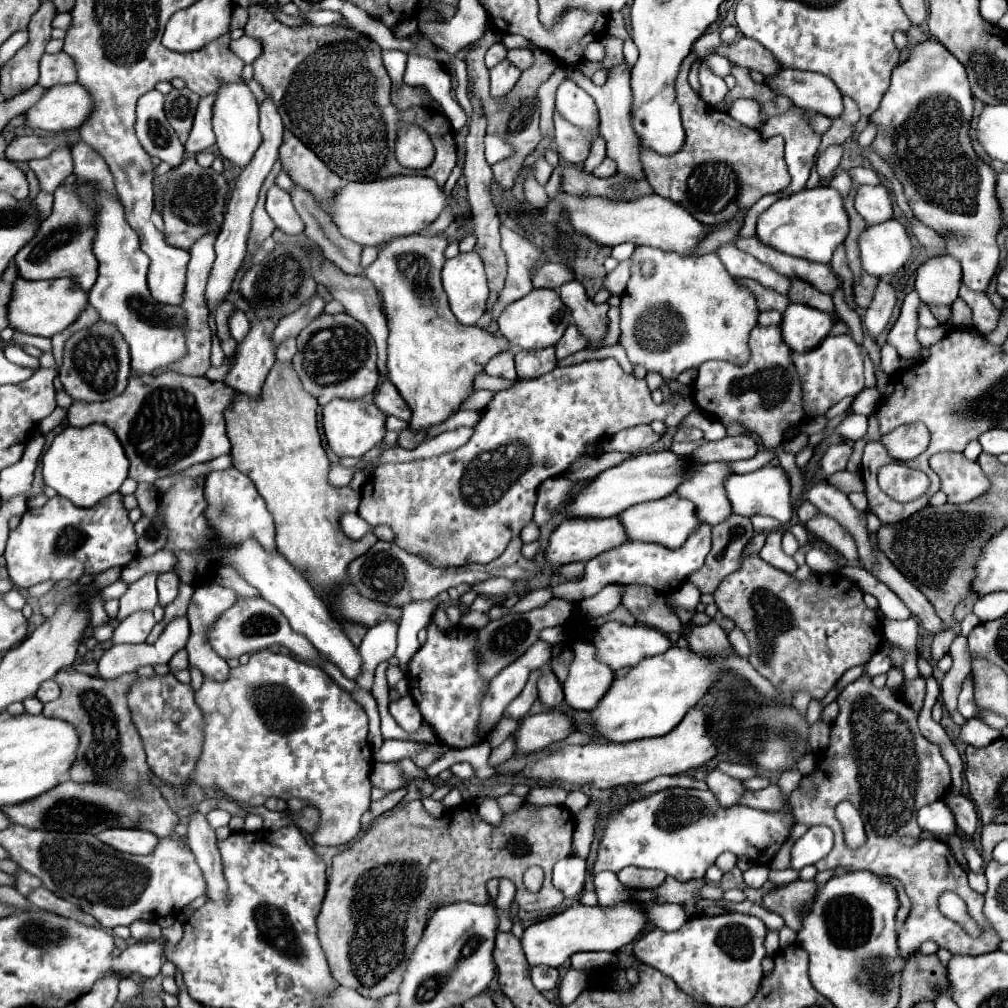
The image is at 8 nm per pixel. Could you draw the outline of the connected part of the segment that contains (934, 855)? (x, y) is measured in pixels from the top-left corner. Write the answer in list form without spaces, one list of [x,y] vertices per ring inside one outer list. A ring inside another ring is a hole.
[[[867,675],[849,683],[839,693],[837,703],[841,711],[831,727],[831,745],[823,751],[813,773],[809,773],[809,777],[819,785],[817,795],[805,797],[801,789],[797,789],[789,797],[797,823],[807,827],[827,825],[835,831],[835,845],[827,857],[815,863],[817,871],[843,865],[853,871],[867,869],[877,875],[891,875],[905,885],[911,899],[911,911],[897,935],[903,963],[915,955],[925,941],[935,941],[939,947],[945,947],[955,955],[983,955],[995,951],[1001,939],[985,921],[983,895],[969,887],[967,873],[955,857],[951,857],[947,843],[921,841],[911,849],[899,845],[899,837],[919,837],[923,833],[917,825],[917,811],[923,805],[943,799],[951,787],[951,769],[943,759],[939,745],[921,735],[917,727],[917,713],[903,697],[895,695],[889,687],[873,687]],[[841,801],[853,803],[865,821],[867,843],[857,851],[851,851],[845,845],[843,829],[835,819],[835,807]],[[943,891],[955,891],[967,903],[969,915],[985,929],[981,939],[973,939],[955,921],[941,915],[937,899]]]

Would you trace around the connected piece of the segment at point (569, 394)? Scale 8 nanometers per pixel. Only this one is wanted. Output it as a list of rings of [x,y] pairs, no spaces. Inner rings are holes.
[[[615,359],[557,367],[539,379],[521,380],[511,389],[497,391],[481,413],[481,421],[475,425],[475,433],[467,445],[433,459],[379,465],[363,485],[357,513],[373,527],[389,525],[397,537],[395,545],[423,557],[433,567],[491,563],[505,551],[509,541],[519,537],[521,529],[533,521],[539,485],[545,479],[567,473],[589,445],[613,437],[621,429],[655,419],[661,419],[667,427],[677,427],[693,409],[693,401],[679,395],[675,395],[673,403],[655,405],[645,379],[625,373]],[[483,453],[487,453],[487,461],[475,461]]]

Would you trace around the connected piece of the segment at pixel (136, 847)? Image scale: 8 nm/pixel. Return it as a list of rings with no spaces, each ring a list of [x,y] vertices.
[[[107,829],[97,835],[99,841],[107,843],[109,847],[115,847],[117,851],[123,853],[135,853],[135,855],[147,855],[157,847],[157,837],[151,835],[149,831],[141,829]]]

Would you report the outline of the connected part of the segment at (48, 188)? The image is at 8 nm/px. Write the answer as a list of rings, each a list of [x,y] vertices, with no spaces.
[[[59,147],[59,151],[53,151],[47,159],[33,159],[29,167],[37,173],[41,191],[53,193],[73,173],[69,147]]]

